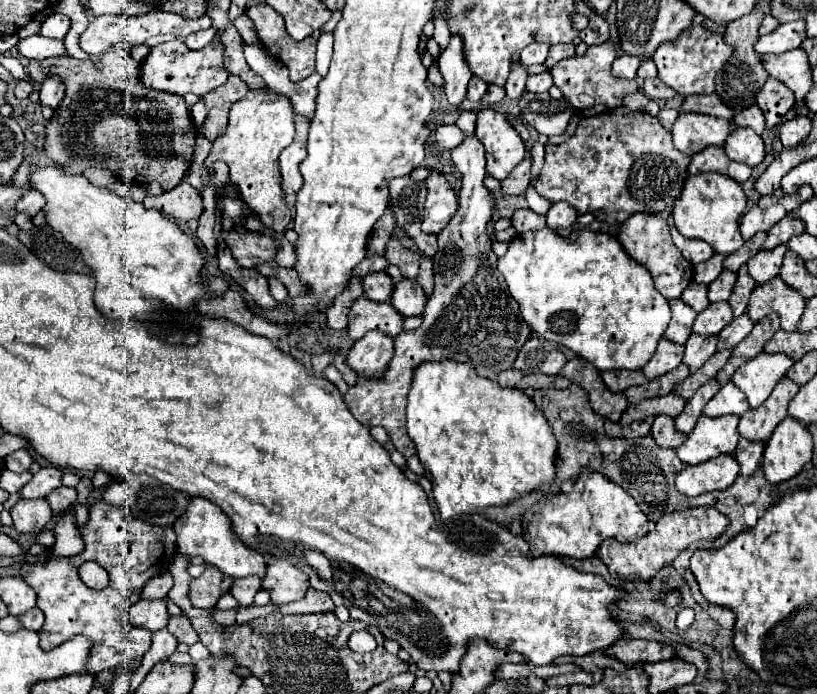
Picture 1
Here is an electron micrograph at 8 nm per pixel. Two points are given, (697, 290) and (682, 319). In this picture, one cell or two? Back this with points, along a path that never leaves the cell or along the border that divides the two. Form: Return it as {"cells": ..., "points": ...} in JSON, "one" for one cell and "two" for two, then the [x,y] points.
{"cells":"two","points":[[680,298],[685,303],[687,303],[688,306],[691,306],[692,310],[697,311],[698,314]]}

